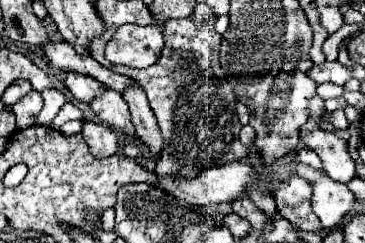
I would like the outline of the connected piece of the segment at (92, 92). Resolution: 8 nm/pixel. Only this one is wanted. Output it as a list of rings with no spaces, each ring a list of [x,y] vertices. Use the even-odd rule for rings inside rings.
[[[67,73],[65,75],[65,85],[77,101],[87,103],[87,105],[91,105],[93,99],[101,97],[107,91],[107,85],[99,83],[93,77],[85,77],[85,75],[79,75],[79,73]]]

